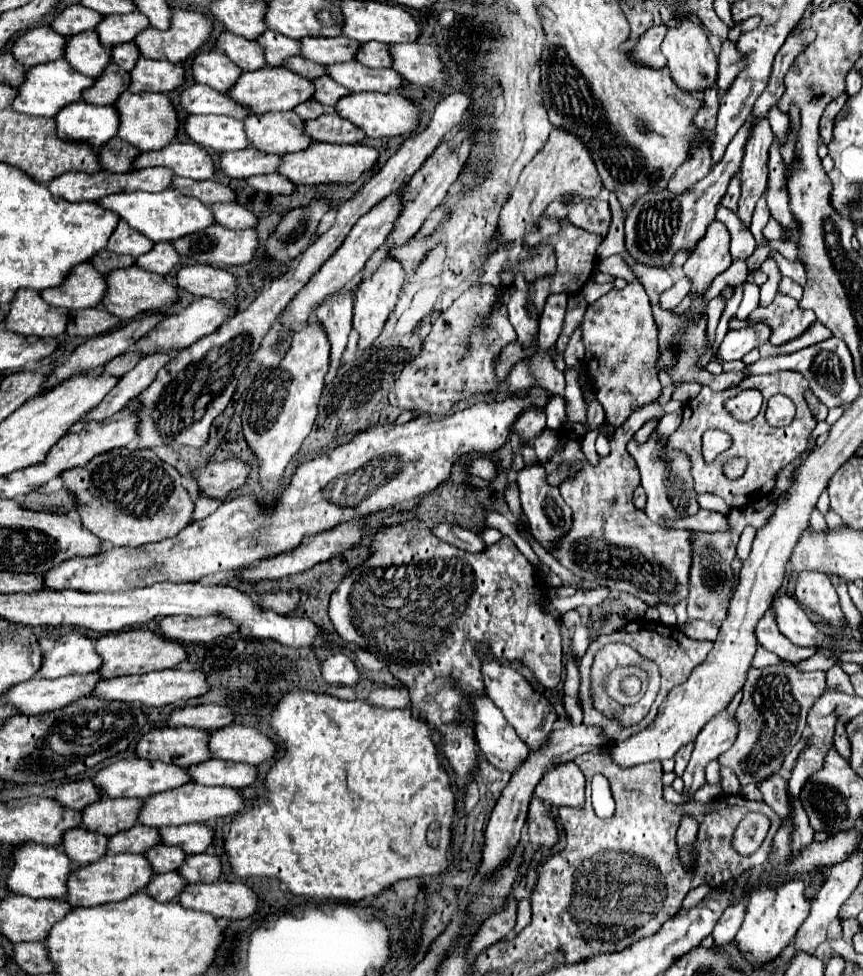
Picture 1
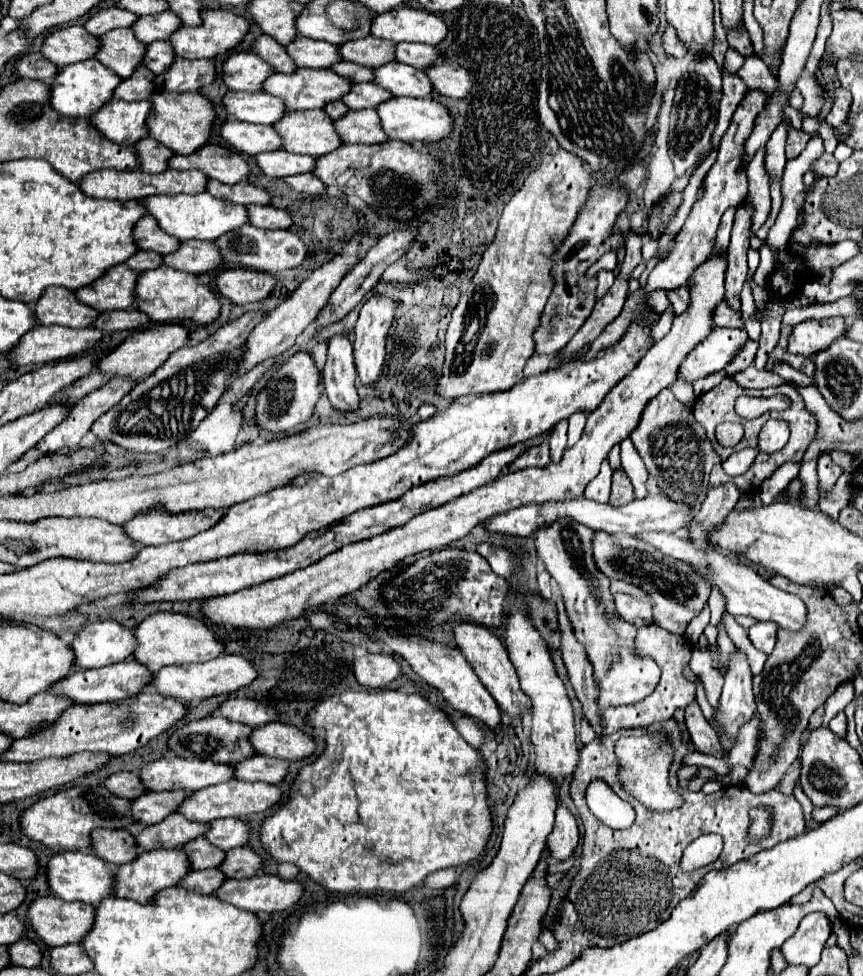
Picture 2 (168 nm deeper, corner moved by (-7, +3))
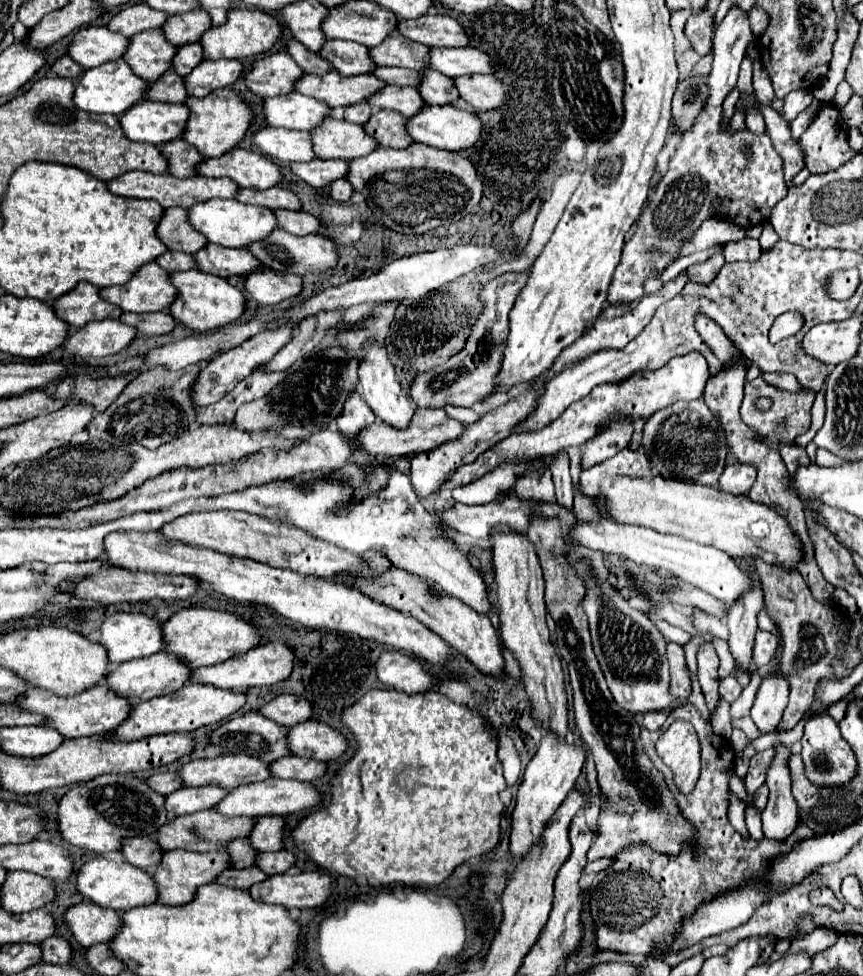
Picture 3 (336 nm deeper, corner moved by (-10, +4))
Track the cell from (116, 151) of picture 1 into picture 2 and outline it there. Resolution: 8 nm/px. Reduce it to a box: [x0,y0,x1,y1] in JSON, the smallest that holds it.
[135,136,173,174]

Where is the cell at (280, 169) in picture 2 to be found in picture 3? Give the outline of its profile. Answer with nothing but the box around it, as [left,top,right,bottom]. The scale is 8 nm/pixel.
[290,159,348,189]

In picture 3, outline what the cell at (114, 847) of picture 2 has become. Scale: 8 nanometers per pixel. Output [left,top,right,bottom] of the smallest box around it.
[122,837,164,869]

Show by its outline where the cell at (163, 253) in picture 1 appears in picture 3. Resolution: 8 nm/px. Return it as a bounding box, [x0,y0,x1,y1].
[198,245,262,277]

